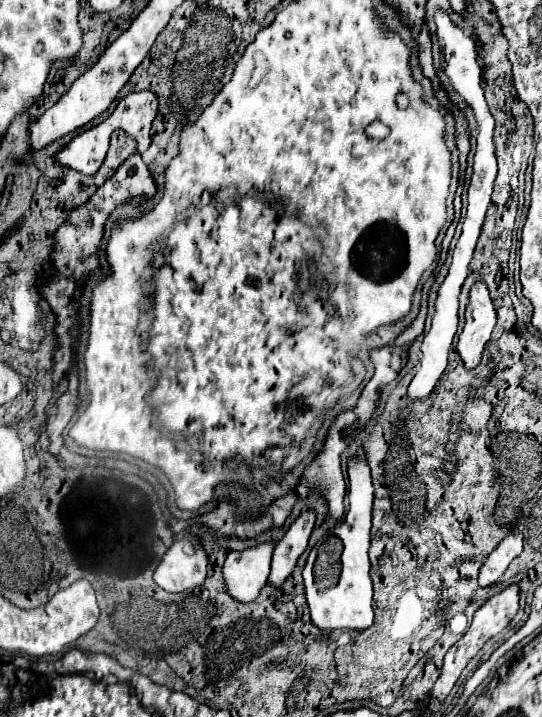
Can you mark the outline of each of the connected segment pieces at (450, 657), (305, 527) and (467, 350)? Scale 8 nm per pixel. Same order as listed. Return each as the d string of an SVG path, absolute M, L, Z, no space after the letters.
M510 585L510 587L506 587L502 593L494 595L492 599L488 599L488 601L474 613L474 621L472 621L470 629L464 633L464 637L462 637L458 643L454 643L454 645L450 647L450 651L446 653L444 665L442 665L442 673L440 673L440 677L438 677L438 681L436 681L434 685L446 685L446 689L448 689L448 687L454 687L454 683L458 681L458 677L460 677L462 669L466 667L466 663L482 649L482 645L484 645L490 637L494 637L496 633L500 633L502 629L506 629L506 627L510 625L510 621L512 621L512 619L516 617L516 613L518 613L518 609L520 609L520 589L518 589L518 585Z
M312 509L302 511L300 517L290 525L286 535L278 541L274 555L272 555L272 573L270 573L270 585L280 587L284 579L292 573L296 567L298 557L308 547L310 533L316 523L316 513Z
M476 281L470 289L470 301L466 307L466 325L456 345L468 369L480 363L482 351L492 335L494 325L496 325L496 309L490 299L488 285L484 281Z

